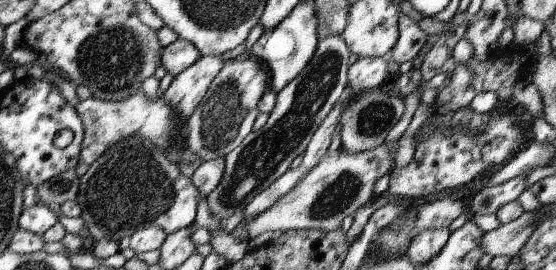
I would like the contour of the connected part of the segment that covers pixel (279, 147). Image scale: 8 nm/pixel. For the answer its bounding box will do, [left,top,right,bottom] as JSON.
[208,36,350,220]

